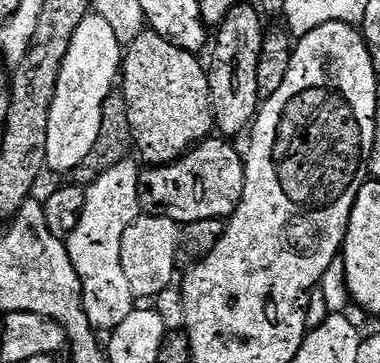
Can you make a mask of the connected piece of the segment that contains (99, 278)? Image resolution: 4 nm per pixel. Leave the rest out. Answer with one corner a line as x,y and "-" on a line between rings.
128,159
117,163
117,167
105,171
105,175
86,186
83,213
66,238
67,250
83,281
83,306
92,326
99,331
117,328
121,319
137,305
133,287
125,276
125,267
121,267
123,236
141,213
141,169
133,162

